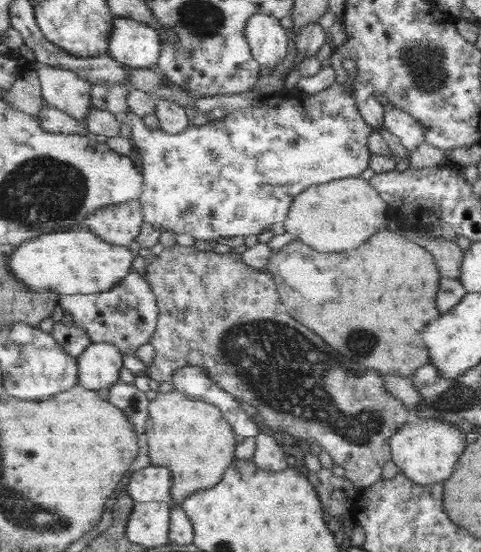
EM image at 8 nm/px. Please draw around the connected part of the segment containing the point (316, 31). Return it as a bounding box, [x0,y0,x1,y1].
[294,22,332,66]

